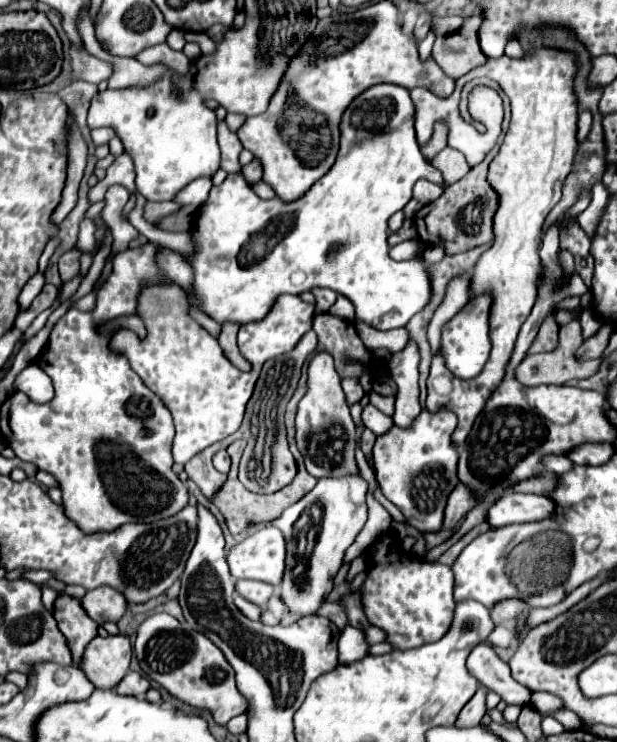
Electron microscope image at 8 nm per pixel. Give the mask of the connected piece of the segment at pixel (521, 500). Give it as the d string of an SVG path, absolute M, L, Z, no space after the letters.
M507 493L501 497L487 513L487 523L491 527L505 527L513 523L533 523L549 519L557 509L551 497Z

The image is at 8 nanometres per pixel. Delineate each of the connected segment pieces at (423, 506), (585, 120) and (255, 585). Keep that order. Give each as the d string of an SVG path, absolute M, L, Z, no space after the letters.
M423 411L411 429L393 427L389 433L377 437L373 447L375 473L383 495L403 513L405 521L421 533L441 529L447 495L457 485L457 451L451 443L455 427L455 413Z
M583 109L583 111L579 113L579 133L577 133L579 141L583 141L583 139L587 137L589 127L591 127L591 111L589 111L589 109Z
M237 581L235 589L243 599L247 599L259 607L265 607L269 597L273 595L275 587L269 583L263 583L263 581Z

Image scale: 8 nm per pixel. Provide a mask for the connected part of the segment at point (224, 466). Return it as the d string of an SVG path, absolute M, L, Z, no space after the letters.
M219 451L215 457L213 457L213 465L217 471L221 473L229 473L229 467L231 467L231 457L227 451Z

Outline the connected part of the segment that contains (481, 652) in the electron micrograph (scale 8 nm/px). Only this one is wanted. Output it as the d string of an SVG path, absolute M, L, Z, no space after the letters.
M479 643L471 651L471 655L467 659L467 669L473 677L477 677L477 681L481 685L499 693L505 703L509 703L509 705L527 705L529 703L531 691L511 677L509 665L497 657L497 653L493 651L493 647L489 643Z

